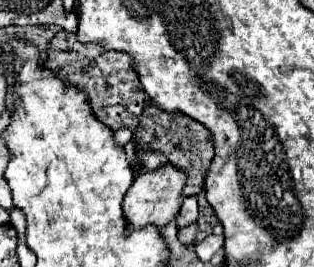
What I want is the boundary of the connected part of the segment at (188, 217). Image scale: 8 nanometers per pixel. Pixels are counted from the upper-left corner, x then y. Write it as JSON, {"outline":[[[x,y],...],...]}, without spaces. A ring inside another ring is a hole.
{"outline":[[[184,197],[182,201],[182,209],[176,217],[178,221],[178,227],[186,227],[190,223],[196,223],[198,219],[198,203],[196,203],[196,197]]]}

